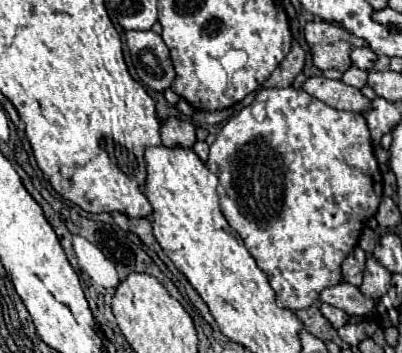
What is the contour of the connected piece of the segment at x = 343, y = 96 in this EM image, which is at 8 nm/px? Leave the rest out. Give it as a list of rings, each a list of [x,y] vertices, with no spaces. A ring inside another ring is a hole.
[[[310,77],[304,83],[304,91],[338,111],[366,113],[372,109],[372,101],[366,99],[360,93],[360,89],[346,85],[344,81],[332,81],[326,77]]]

